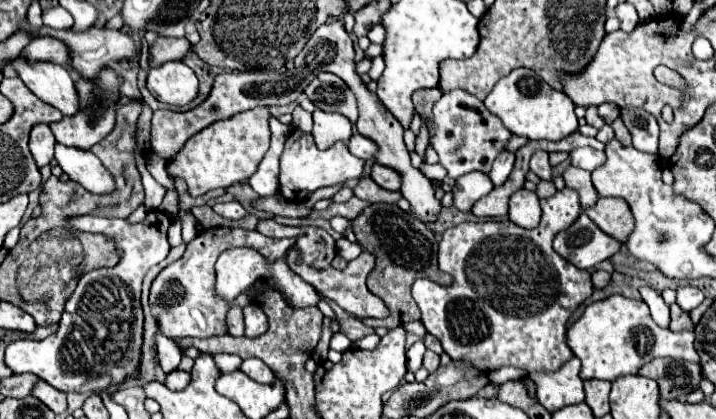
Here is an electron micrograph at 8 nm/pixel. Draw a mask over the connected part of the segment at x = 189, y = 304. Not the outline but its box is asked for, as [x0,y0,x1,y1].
[150,228,292,338]

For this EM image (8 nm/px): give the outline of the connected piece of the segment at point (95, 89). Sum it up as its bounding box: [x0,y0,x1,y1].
[50,66,122,150]

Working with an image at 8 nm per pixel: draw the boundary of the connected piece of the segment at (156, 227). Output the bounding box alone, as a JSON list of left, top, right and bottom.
[6,210,172,392]

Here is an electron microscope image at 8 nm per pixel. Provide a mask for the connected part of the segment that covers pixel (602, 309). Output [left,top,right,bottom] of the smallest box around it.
[566,294,700,382]

